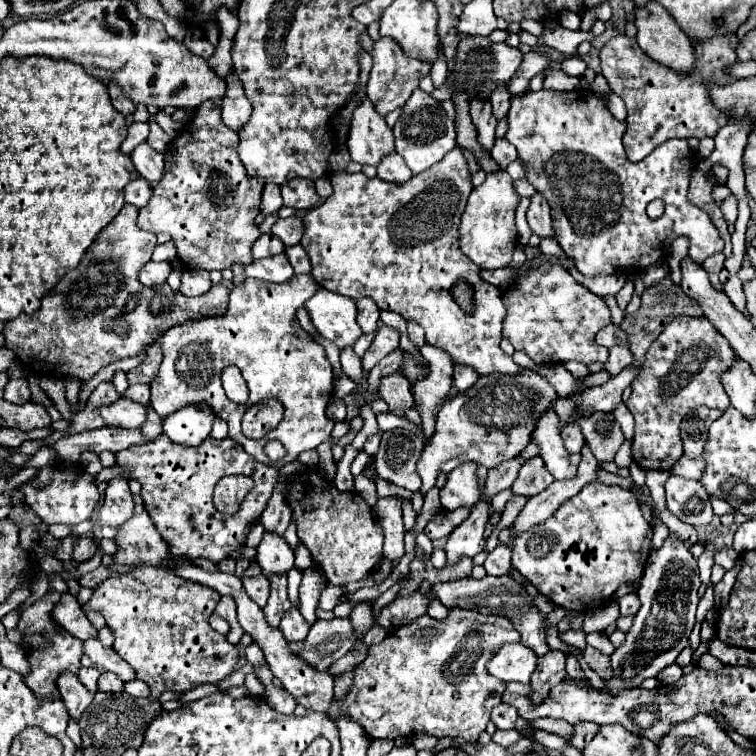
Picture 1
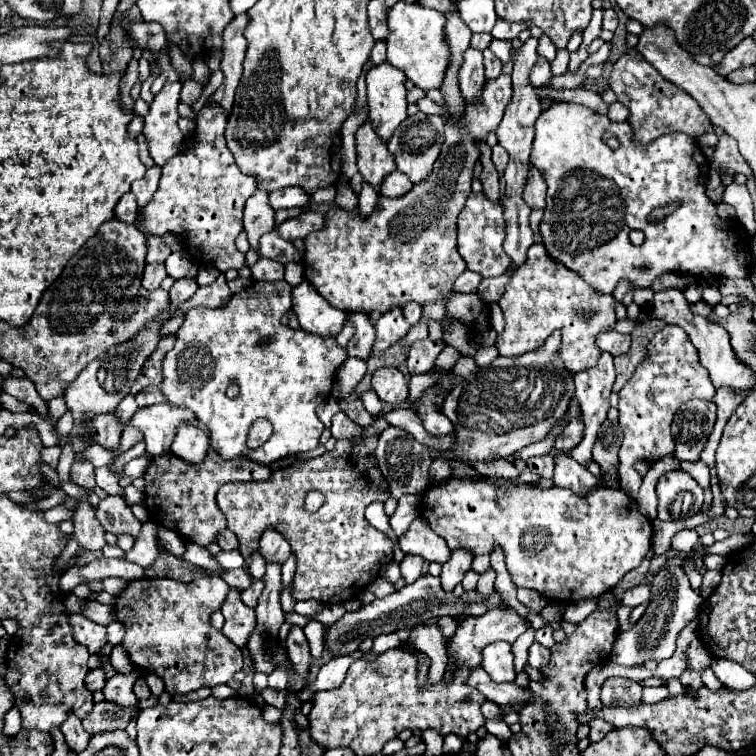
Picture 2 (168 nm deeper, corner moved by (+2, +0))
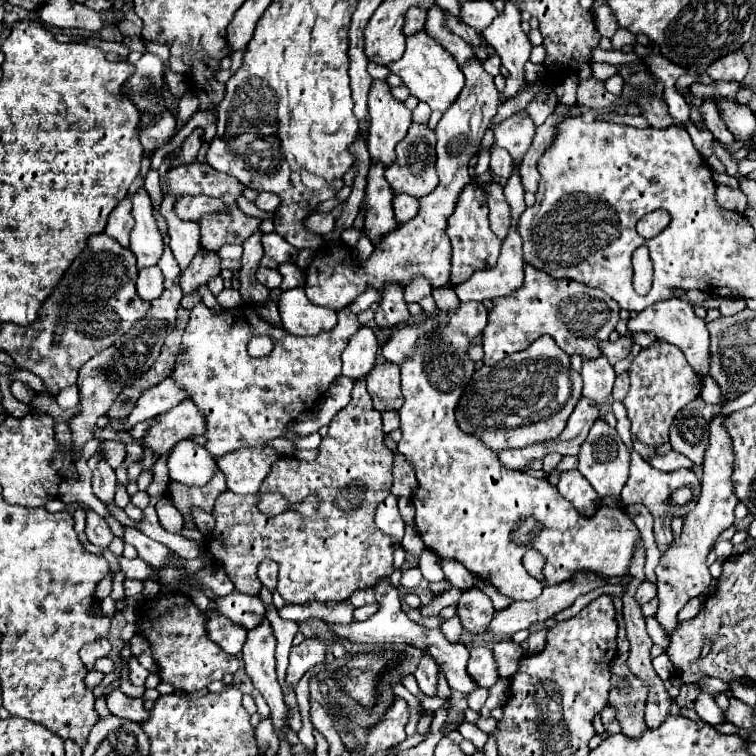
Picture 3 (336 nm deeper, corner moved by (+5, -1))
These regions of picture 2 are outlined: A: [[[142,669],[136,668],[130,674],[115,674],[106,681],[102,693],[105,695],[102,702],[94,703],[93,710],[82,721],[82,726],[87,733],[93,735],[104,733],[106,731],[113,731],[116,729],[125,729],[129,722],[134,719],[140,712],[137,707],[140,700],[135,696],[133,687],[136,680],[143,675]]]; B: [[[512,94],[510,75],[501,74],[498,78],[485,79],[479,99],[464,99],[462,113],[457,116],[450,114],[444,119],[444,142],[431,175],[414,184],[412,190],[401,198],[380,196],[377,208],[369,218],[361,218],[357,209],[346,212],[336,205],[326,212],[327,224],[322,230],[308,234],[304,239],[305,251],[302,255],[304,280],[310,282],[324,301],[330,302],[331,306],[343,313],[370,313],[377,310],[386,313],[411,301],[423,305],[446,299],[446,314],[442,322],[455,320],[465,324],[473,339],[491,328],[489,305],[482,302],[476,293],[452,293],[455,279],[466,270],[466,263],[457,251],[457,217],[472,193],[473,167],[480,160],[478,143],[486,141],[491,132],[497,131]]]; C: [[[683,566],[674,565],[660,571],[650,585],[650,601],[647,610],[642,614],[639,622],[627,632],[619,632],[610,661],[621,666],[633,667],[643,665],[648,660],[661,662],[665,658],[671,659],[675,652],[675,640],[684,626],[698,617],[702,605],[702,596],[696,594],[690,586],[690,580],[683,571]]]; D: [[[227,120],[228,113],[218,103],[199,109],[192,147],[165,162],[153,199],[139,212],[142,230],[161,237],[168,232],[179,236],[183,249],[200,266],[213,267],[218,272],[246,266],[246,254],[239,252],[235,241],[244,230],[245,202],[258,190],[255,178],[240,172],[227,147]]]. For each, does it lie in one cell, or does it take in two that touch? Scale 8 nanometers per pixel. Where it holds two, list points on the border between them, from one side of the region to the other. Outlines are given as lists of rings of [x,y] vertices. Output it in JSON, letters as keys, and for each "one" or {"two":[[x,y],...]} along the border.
{"A":{"two":[[104,700],[119,705],[136,707]]},"B":"one","C":"one","D":"one"}

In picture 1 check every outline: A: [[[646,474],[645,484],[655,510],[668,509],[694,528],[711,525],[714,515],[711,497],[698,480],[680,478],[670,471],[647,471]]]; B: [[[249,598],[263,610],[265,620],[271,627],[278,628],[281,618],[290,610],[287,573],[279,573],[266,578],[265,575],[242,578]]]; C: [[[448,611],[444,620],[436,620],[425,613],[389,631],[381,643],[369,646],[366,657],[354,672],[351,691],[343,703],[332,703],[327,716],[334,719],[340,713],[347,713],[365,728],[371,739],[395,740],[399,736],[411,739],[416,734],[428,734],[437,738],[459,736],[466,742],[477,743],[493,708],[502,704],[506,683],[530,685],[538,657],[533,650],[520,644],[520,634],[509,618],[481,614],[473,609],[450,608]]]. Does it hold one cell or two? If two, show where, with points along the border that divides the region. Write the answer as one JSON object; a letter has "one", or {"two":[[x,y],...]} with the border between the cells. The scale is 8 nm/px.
{"A":{"two":[[671,474],[663,485],[665,505],[668,508]]},"B":{"two":[[268,578],[269,595],[262,609]]},"C":{"two":[[519,643],[505,643],[486,664],[486,669],[505,683]]}}

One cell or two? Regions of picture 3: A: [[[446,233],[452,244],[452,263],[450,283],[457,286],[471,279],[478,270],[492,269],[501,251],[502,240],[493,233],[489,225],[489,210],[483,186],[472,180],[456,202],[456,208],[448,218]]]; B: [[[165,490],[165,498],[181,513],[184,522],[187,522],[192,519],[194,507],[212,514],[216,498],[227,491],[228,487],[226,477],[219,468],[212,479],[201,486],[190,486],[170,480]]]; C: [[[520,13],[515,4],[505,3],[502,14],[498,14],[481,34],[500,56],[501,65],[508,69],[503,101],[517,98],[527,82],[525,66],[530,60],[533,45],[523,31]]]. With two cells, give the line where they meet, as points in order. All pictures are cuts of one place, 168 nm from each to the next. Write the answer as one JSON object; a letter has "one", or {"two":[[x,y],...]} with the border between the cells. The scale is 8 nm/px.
{"A":"one","B":"one","C":"one"}

